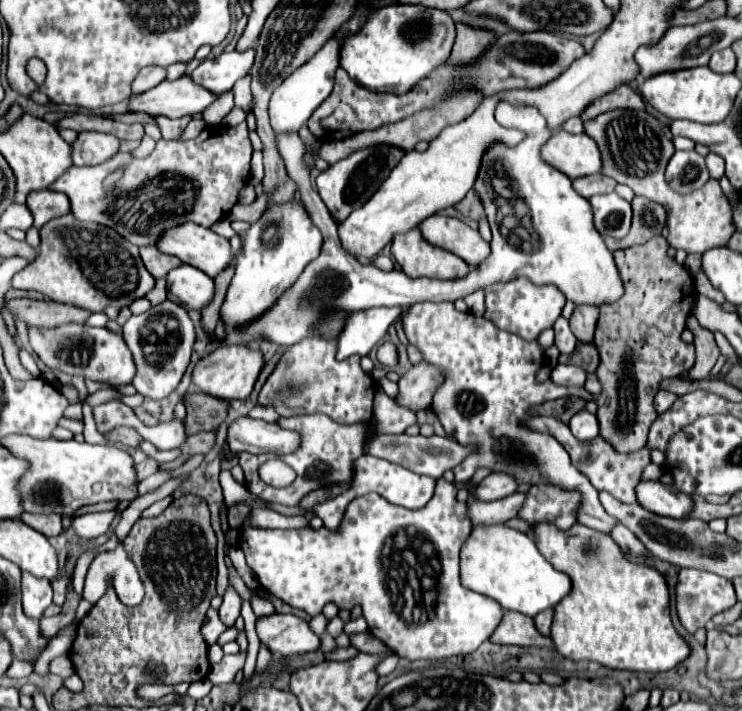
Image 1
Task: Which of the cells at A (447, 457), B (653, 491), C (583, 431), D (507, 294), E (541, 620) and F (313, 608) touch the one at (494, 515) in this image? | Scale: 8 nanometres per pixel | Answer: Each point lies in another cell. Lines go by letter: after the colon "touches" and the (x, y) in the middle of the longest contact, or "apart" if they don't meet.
A: apart
B: apart
C: apart
D: apart
E: apart
F: touches (467, 515)

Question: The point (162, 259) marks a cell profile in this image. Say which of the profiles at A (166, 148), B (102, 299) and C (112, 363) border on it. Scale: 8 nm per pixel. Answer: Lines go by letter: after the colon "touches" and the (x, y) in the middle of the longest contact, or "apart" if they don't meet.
A: touches (147, 246)
B: touches (144, 265)
C: apart

